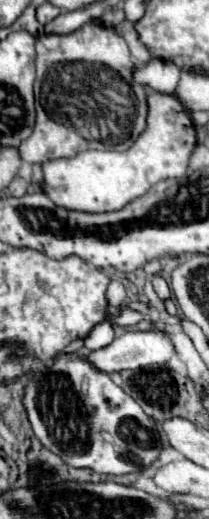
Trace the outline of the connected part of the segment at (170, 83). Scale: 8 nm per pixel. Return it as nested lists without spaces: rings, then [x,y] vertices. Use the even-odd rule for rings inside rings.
[[[152,59],[150,63],[138,67],[138,71],[134,73],[134,79],[142,85],[152,87],[154,91],[174,93],[180,79],[180,69],[172,61]]]

